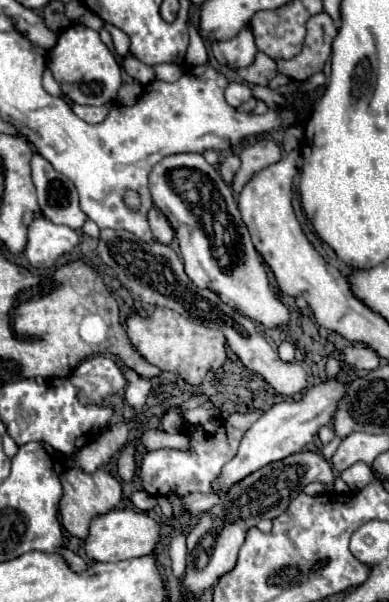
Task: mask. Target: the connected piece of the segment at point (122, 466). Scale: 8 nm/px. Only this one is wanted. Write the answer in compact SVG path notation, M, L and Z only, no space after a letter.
M126 446L118 458L118 472L124 480L132 480L136 472L136 460L134 460L134 446Z

